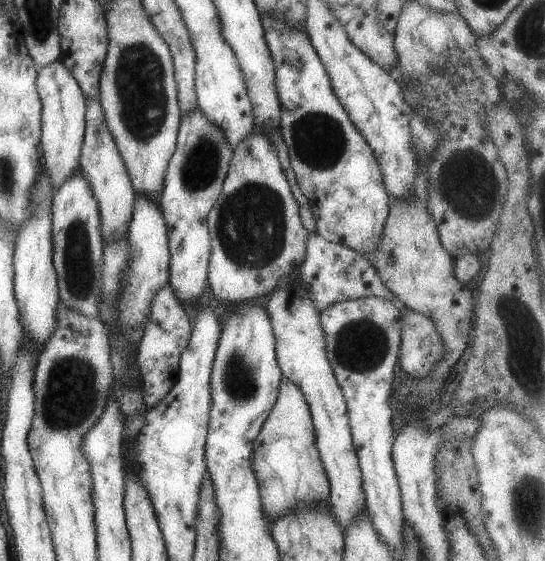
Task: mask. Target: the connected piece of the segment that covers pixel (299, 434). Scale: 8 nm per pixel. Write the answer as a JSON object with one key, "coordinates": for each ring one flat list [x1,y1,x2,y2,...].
{"coordinates":[[280,379,276,402,254,439,251,454,251,468,259,488,261,509,268,523,273,523,290,510,296,510,296,506,316,506,318,502,327,504,328,478,314,444,312,428,308,403,298,386]]}

